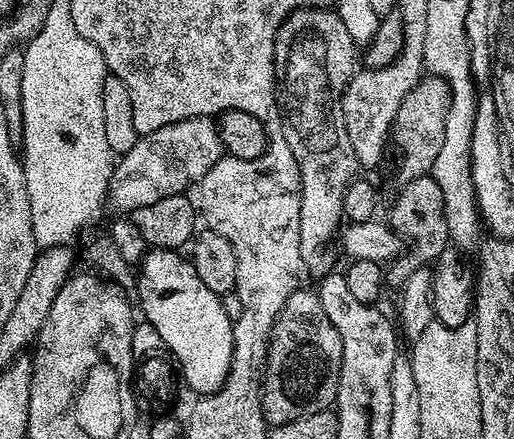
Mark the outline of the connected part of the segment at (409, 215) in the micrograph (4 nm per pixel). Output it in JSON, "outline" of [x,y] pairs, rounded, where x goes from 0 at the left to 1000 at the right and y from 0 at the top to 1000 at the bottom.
{"outline":[[[840,401],[811,405],[780,426],[774,453],[759,478],[755,513],[770,526],[788,554],[788,592],[768,592],[755,606],[755,642],[780,654],[784,642],[813,613],[815,601],[842,601],[877,558],[872,528],[872,501],[864,492],[864,446],[856,440],[856,419]]]}

